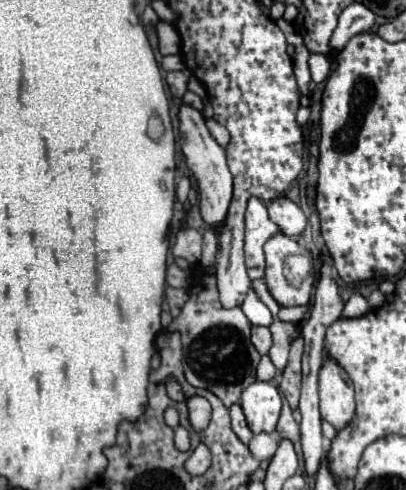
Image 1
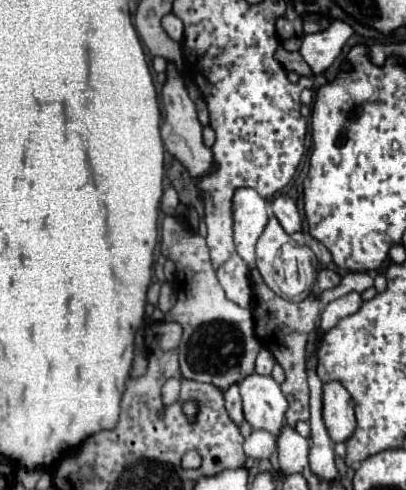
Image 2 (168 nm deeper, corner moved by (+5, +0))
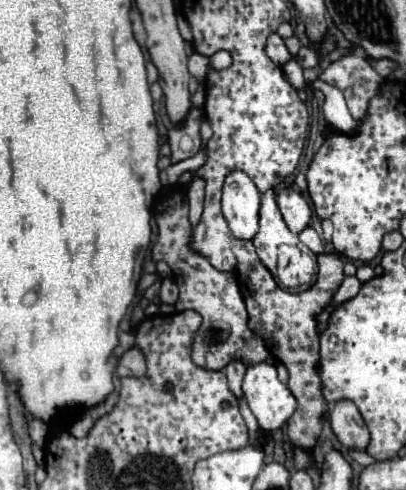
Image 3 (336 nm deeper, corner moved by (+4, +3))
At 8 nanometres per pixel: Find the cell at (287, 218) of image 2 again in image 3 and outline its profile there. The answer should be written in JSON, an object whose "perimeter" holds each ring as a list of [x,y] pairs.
{"perimeter":[[[284,189],[278,193],[278,207],[282,211],[282,217],[292,233],[300,233],[304,227],[308,227],[312,211],[304,197],[296,191]]]}

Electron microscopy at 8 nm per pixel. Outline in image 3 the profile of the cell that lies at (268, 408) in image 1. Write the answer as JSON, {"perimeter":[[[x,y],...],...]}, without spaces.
{"perimeter":[[[266,361],[248,367],[242,391],[262,429],[280,429],[296,411],[294,395],[284,383],[280,383],[276,367]]]}

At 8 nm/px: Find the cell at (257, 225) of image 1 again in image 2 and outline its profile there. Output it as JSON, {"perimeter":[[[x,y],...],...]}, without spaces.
{"perimeter":[[[239,188],[233,196],[233,232],[237,254],[249,270],[255,270],[255,244],[269,222],[267,200],[253,188]]]}

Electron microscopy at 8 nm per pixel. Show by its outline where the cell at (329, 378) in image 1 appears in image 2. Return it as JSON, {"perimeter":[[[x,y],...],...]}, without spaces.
{"perimeter":[[[337,380],[323,386],[323,422],[333,442],[345,442],[355,430],[353,398]]]}

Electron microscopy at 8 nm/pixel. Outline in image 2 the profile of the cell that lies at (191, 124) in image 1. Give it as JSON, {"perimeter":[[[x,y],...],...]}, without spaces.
{"perimeter":[[[169,62],[167,68],[167,84],[163,86],[163,106],[165,106],[165,124],[161,126],[161,136],[165,142],[165,148],[185,166],[185,170],[189,172],[189,176],[193,180],[199,180],[203,176],[209,176],[217,170],[217,162],[213,156],[213,150],[205,146],[203,142],[203,126],[197,118],[197,110],[193,100],[187,96],[185,84],[181,74],[177,72],[177,68]]]}

